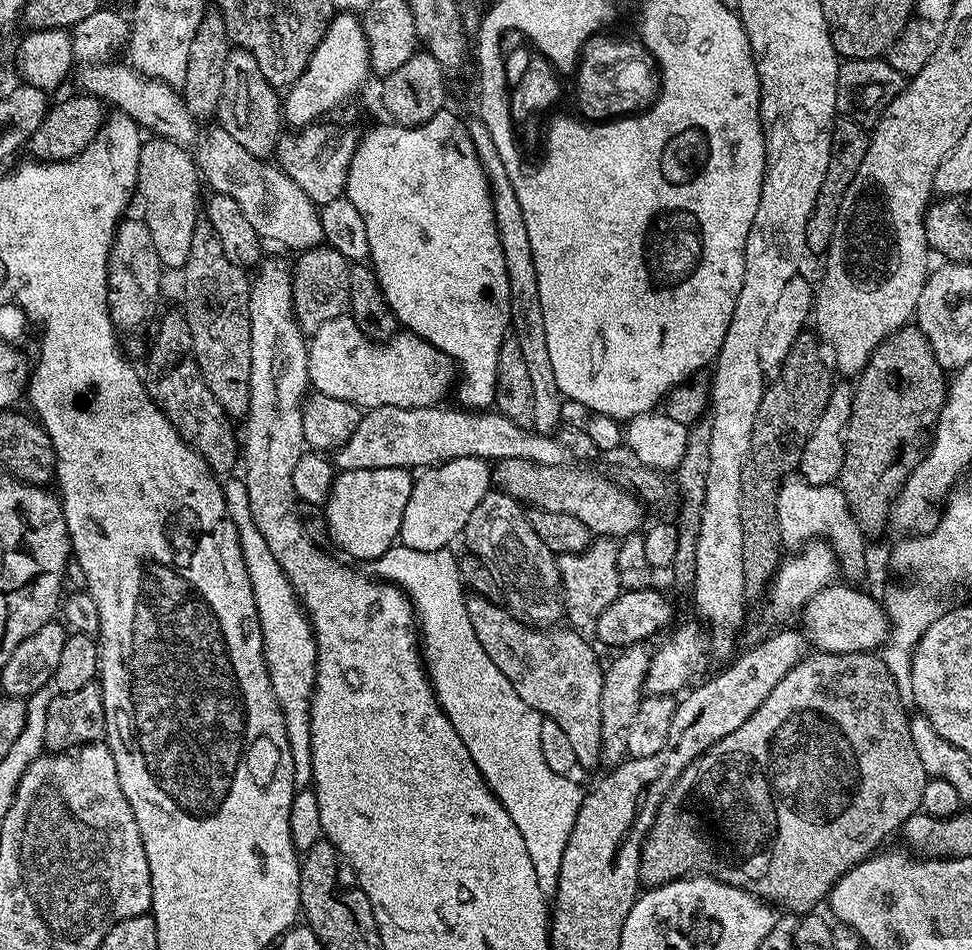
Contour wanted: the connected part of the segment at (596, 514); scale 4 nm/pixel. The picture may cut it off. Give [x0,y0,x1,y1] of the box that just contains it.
[491,458,645,538]

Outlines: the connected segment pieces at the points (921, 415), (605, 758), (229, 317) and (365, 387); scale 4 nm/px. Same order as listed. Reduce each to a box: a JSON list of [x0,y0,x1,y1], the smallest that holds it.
[[838,322,946,534],[600,643,652,766],[182,215,250,417],[307,314,458,410]]

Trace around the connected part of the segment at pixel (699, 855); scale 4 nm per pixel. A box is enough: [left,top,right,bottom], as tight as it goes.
[640,650,929,914]

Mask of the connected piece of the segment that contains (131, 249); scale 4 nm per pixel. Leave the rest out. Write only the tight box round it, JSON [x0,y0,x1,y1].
[108,219,162,333]

